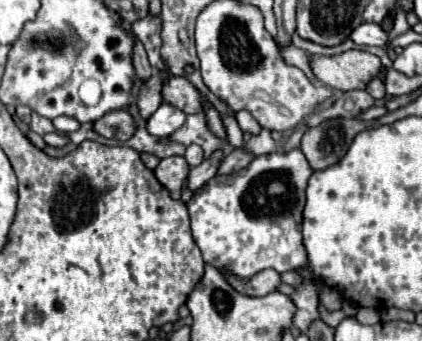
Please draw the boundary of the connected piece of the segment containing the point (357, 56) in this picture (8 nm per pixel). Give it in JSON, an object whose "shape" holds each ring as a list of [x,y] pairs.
{"shape":[[[344,51],[340,55],[310,55],[310,67],[314,77],[336,89],[352,91],[364,89],[370,77],[376,77],[382,63],[376,55],[366,51]]]}

